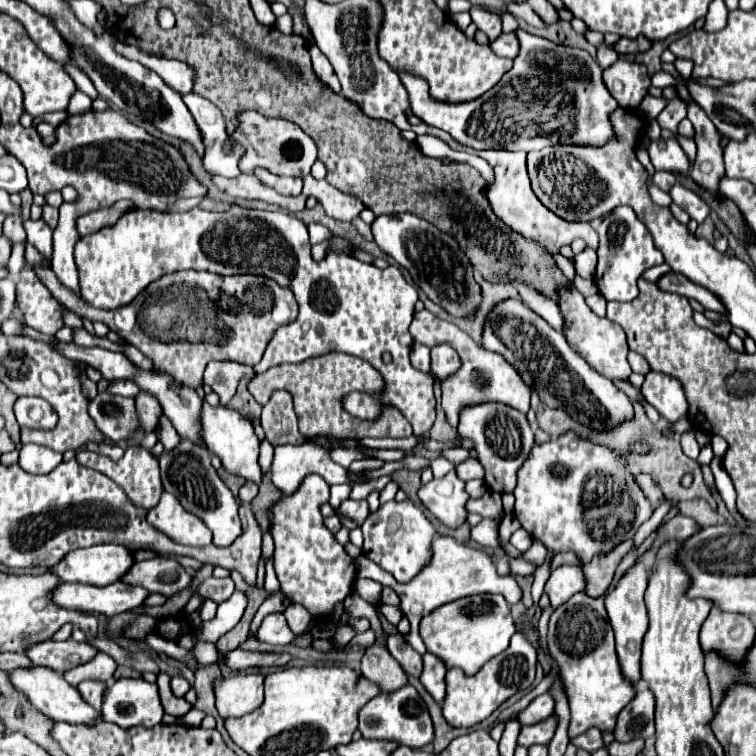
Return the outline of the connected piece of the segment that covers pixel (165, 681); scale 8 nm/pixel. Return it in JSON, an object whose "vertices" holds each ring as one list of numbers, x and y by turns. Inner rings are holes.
{"vertices":[[159,673,157,675,156,684,159,689,161,704,165,708,167,714,173,714,173,716,183,716,185,712,189,712,191,704,185,700,185,698,179,698,175,696,170,688,171,678,166,673]]}

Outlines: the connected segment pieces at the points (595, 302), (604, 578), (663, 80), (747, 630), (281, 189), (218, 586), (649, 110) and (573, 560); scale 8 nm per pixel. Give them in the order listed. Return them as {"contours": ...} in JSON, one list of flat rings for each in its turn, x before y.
{"contours":[[[601,294,589,296,589,298,587,298,587,304,589,304,589,308,591,308,595,314,605,316,605,304,607,304,607,300,605,300,605,298,601,298]],[[631,540,619,544,613,552,609,554,601,554,599,558,593,558,593,562,589,562,583,570,587,576,587,588,585,592,593,598,601,596,605,592,605,588,611,584,611,578,615,574,617,564,621,562,621,558,631,550]],[[657,72,655,76,651,76,651,84,657,88,667,88,667,86,675,86,675,78,667,72]],[[713,606,699,632,702,650,717,650,733,660,743,658,743,654,753,644,753,638,755,624,749,616,723,612,717,606]],[[253,170,253,176,263,182,263,186,275,188,283,196,297,196,301,194,303,182,301,178,289,178,289,176,275,176,269,174,269,170]],[[231,576,227,578,207,578,201,586,199,586,199,594,203,598,215,598,217,602,223,602,227,600,231,594,233,594,233,580]],[[649,94,643,98,642,102,645,102,645,104,641,104,641,108,639,108,641,114,653,114,653,118,655,118,655,116,665,108,665,104,667,104,665,98,656,98]],[[561,552,554,556,551,563,551,570,554,570,566,563,569,565,581,566,581,561,577,558,577,556,575,556,575,554,573,554,573,552]]]}

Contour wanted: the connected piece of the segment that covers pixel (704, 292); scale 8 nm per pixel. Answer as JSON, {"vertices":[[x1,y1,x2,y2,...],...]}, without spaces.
{"vertices":[[673,270,667,272,667,274,663,274,663,276,657,280,657,286,659,286,661,290,673,292,673,294,681,294,681,296,685,296,685,298,689,298,689,300,695,298,697,302,703,304,705,310,719,310,719,312,725,310,723,304,721,304,721,300,719,300,717,296,713,296,707,288,691,282,689,278,685,278,683,274,677,274,677,272,673,272]]}

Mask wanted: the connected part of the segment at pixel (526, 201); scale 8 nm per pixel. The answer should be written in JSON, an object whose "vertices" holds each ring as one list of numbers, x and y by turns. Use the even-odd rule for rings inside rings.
{"vertices":[[490,149,475,152,485,158,495,170,495,184,487,188,487,200,493,206,493,212,513,230,521,232,527,238,533,238,537,244,547,248,547,252,559,250,563,244,571,244,575,238,586,240,588,247,597,250,599,238,596,231,585,222,569,222,547,210,531,190,531,182,525,166,525,152,507,152,503,149]]}

